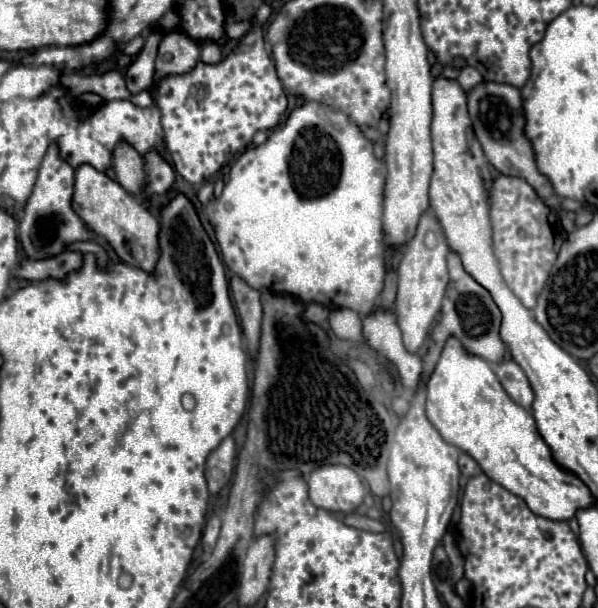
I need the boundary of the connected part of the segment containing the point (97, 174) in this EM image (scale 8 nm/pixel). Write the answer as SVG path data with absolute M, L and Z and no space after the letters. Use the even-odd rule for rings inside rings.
M81 164L75 170L75 192L73 192L73 210L79 214L79 218L97 234L105 236L117 256L137 268L143 268L145 272L153 272L155 260L159 256L157 250L157 234L159 234L159 222L149 214L149 210L131 196L119 182L111 180L105 172L93 168L91 164Z

